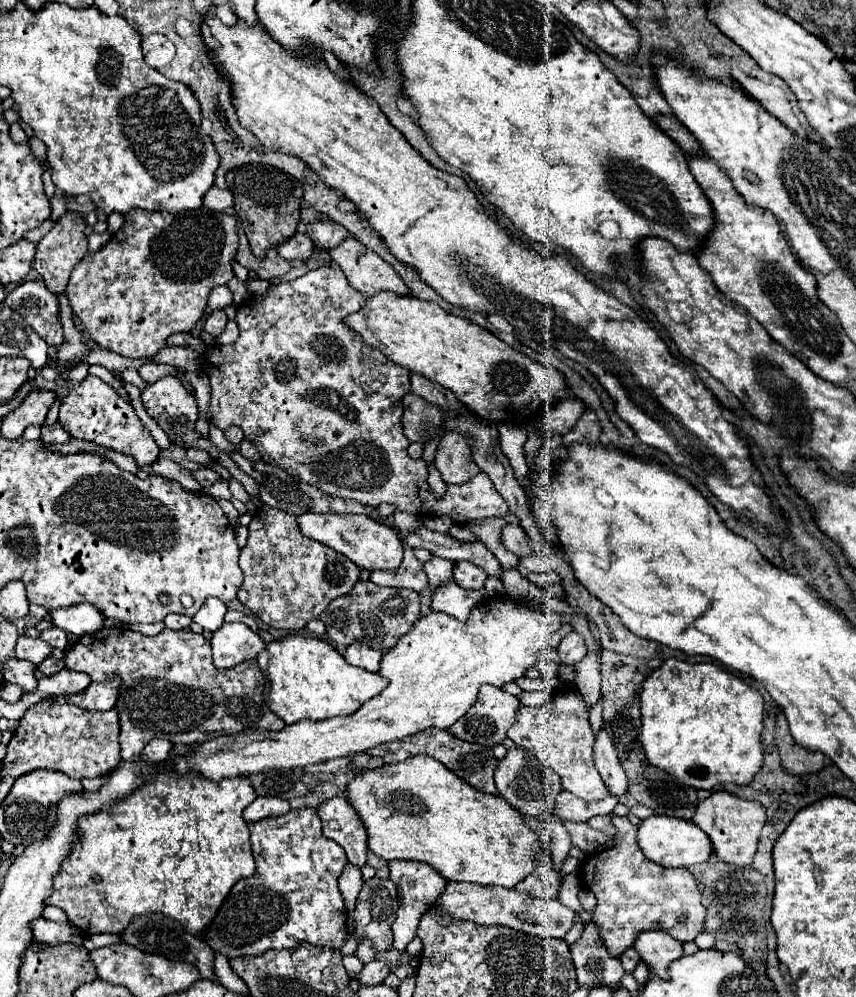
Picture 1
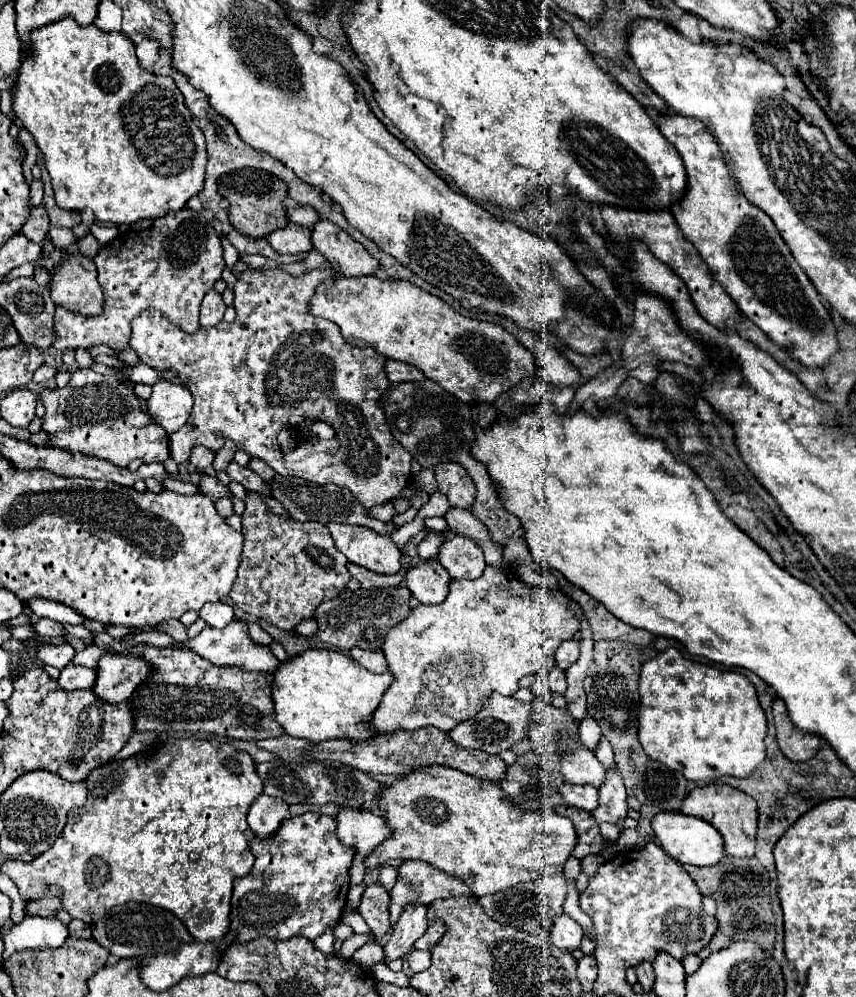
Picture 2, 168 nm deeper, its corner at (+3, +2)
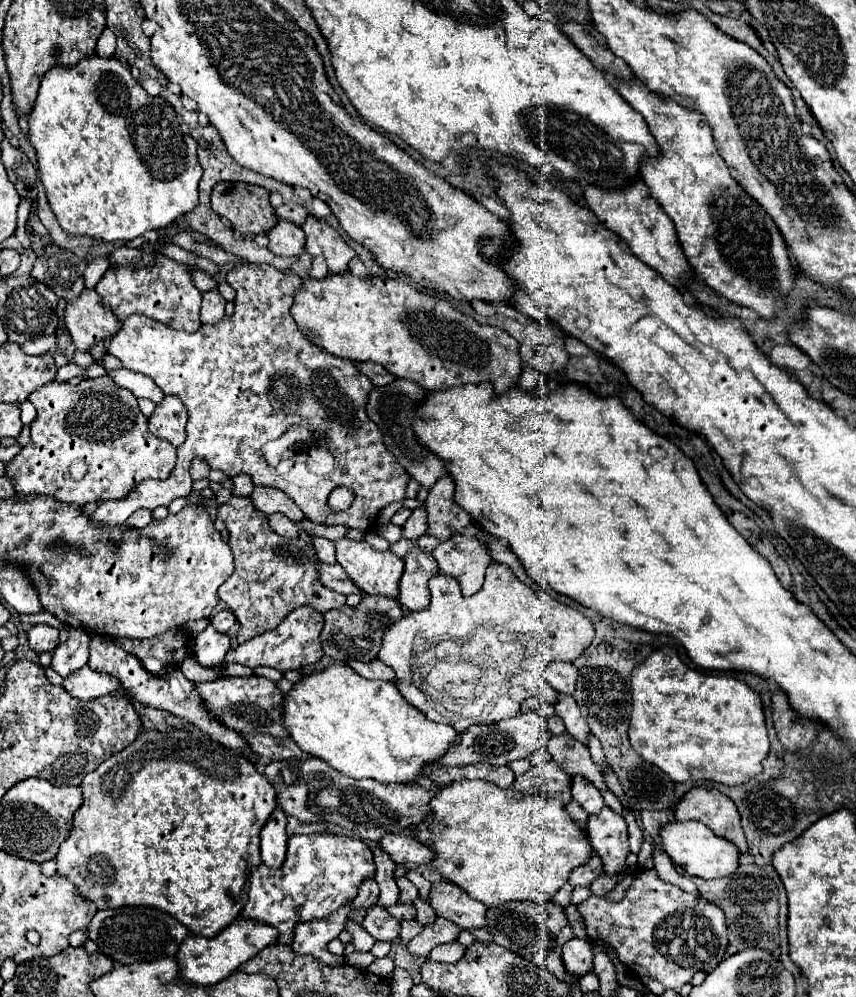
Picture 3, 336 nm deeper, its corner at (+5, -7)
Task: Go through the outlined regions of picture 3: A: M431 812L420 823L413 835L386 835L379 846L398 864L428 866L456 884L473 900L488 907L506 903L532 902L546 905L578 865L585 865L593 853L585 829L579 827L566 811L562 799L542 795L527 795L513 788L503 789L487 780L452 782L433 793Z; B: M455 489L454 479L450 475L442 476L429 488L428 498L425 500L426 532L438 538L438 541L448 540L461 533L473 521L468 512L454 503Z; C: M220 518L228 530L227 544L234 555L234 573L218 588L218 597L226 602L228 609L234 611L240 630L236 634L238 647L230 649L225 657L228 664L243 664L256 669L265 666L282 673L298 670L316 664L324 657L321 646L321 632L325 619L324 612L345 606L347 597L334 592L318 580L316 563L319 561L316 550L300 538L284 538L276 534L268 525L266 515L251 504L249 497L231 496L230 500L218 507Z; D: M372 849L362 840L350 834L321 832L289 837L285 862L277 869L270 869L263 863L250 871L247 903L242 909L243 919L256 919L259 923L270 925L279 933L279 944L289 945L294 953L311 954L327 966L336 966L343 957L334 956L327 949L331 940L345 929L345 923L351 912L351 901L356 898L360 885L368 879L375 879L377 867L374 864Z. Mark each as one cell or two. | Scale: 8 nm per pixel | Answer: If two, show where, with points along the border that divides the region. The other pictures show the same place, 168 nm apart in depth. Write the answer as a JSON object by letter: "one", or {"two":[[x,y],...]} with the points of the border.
{"A":{"two":[[412,835],[435,854],[431,866]]},"B":"one","C":{"two":[[322,613],[310,605],[296,607],[273,629],[251,637],[239,645]]},"D":{"two":[[350,903],[338,907],[322,918],[300,922],[293,929],[289,945]]}}

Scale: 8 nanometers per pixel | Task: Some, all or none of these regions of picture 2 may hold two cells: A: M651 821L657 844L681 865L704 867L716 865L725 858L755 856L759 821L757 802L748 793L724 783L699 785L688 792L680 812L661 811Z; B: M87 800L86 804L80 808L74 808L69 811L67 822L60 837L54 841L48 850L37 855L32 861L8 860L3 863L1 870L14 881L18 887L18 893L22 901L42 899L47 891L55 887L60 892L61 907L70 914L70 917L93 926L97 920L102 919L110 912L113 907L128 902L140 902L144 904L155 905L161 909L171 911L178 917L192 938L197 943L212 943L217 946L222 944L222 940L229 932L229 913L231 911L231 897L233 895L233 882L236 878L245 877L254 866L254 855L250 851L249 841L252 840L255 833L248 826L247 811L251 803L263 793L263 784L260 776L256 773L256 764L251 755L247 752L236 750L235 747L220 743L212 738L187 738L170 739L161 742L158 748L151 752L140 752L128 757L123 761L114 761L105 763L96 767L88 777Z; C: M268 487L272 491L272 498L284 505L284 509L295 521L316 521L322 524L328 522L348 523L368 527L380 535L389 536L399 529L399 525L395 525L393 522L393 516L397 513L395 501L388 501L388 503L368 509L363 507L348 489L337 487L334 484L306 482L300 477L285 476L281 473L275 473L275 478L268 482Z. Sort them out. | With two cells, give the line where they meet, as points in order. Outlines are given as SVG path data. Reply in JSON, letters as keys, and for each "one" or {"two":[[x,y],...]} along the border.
{"A":{"two":[[680,812],[697,816],[706,821],[723,839],[724,852],[728,857]]},"B":"one","C":{"two":[[368,509],[376,518],[386,521],[392,520]]}}

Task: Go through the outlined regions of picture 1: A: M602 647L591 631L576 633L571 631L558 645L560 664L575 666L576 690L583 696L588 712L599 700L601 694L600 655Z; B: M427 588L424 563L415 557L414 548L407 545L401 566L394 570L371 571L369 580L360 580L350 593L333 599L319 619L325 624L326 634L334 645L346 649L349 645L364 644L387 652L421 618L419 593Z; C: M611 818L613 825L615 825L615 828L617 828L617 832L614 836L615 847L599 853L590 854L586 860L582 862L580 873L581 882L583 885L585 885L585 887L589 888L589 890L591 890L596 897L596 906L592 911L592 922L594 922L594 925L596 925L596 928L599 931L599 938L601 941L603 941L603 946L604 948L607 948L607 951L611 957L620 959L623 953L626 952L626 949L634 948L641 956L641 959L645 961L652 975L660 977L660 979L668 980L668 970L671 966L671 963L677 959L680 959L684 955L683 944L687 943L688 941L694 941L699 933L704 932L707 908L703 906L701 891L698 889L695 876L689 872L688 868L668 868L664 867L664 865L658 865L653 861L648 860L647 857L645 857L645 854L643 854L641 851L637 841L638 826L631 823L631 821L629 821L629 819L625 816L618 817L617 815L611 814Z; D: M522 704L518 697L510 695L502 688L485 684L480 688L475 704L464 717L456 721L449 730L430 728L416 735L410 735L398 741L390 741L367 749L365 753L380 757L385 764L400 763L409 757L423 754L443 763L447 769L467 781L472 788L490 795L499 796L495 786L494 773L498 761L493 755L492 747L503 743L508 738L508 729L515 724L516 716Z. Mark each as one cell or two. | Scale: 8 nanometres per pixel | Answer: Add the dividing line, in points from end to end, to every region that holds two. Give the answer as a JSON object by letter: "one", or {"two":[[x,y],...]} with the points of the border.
{"A":{"two":[[581,635],[586,647],[586,653],[574,665]]},"B":{"two":[[367,580],[379,586],[410,588],[418,593]]},"C":{"two":[[682,944],[663,930],[650,929],[643,930],[635,938],[634,947]]},"D":{"two":[[447,730],[459,738],[477,742],[491,748]]}}

